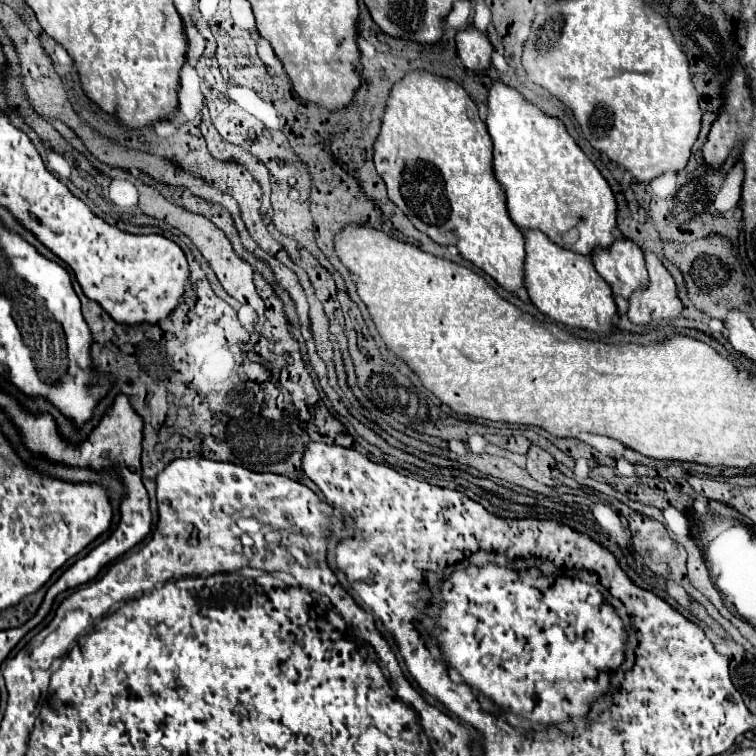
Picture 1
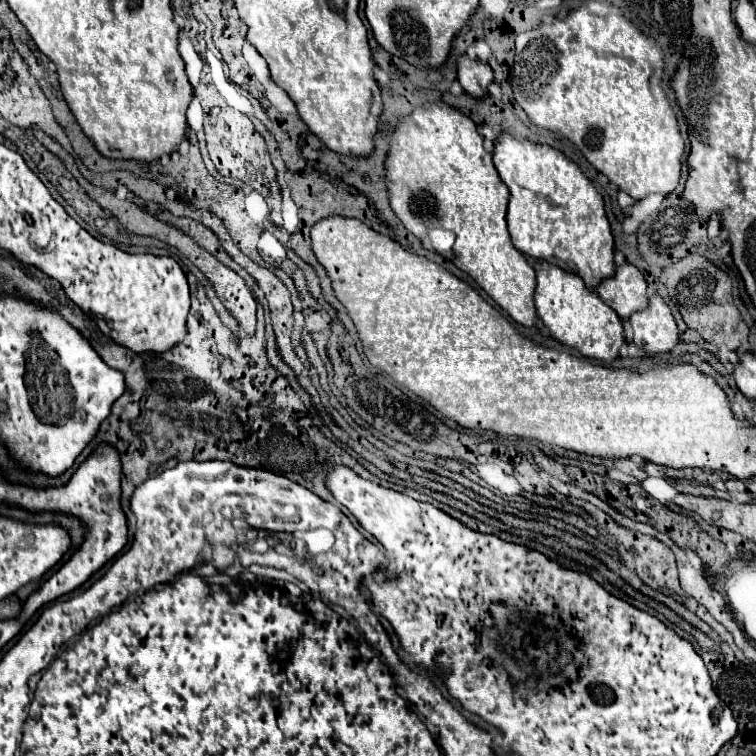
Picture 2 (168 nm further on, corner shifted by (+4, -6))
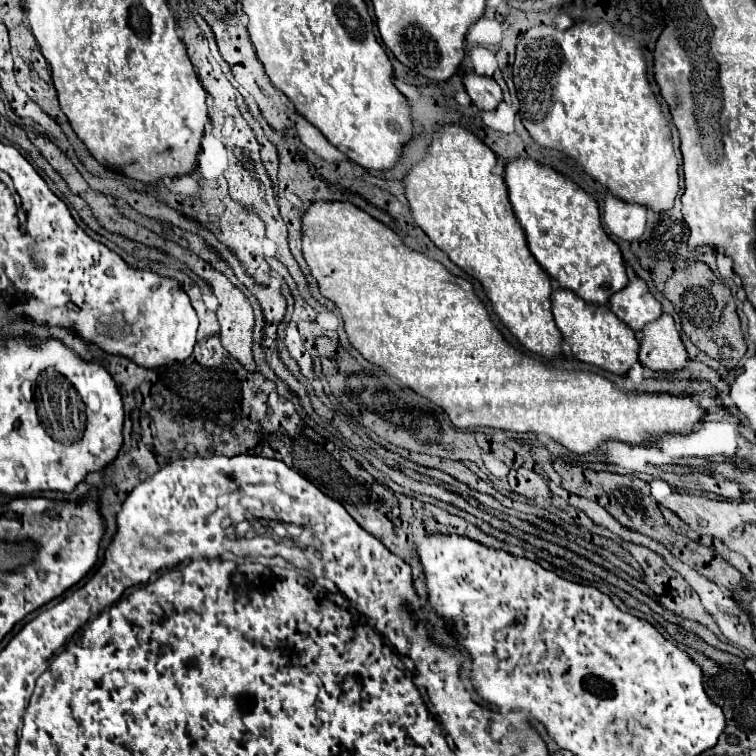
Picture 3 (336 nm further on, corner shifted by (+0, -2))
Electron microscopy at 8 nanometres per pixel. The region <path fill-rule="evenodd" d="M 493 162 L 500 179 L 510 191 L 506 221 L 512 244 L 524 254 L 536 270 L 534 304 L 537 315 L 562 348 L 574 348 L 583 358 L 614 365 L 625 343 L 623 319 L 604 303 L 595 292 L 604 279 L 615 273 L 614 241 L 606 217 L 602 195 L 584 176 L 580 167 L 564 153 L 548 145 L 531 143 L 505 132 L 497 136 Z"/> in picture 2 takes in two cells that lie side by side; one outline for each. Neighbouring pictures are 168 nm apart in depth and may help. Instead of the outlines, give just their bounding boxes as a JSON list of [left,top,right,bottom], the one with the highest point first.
[[493,132,615,290],[534,261,625,365]]

